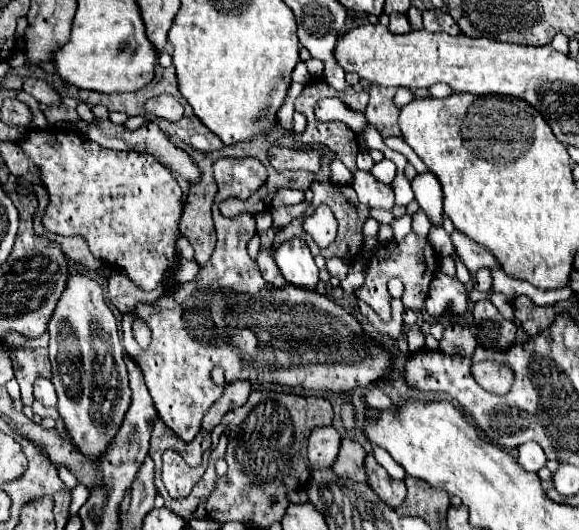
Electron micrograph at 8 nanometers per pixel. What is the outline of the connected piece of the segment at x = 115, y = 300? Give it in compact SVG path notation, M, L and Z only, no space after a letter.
M113 271L107 283L107 297L111 305L117 307L121 313L131 313L139 301L153 301L163 293L165 289L159 287L155 291L139 289L123 271Z

